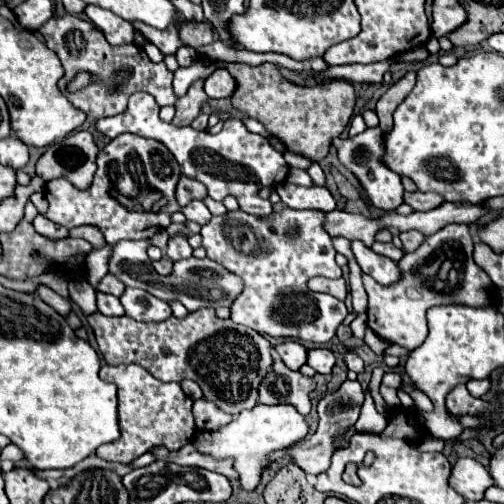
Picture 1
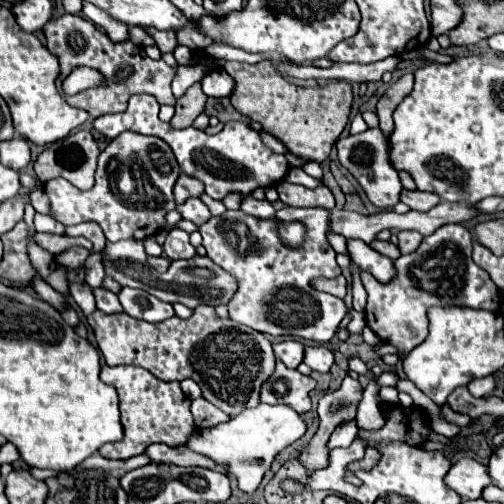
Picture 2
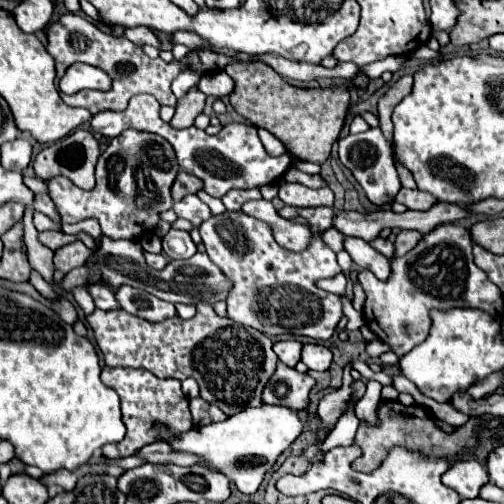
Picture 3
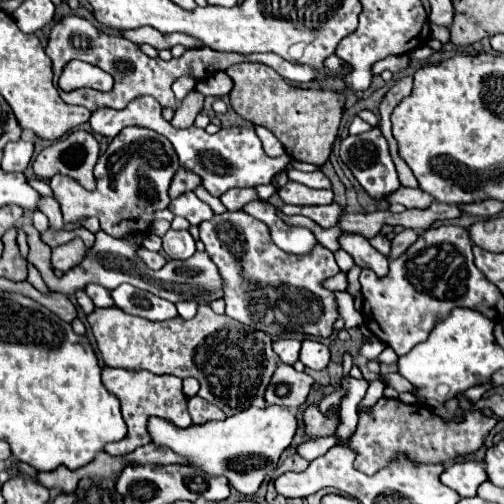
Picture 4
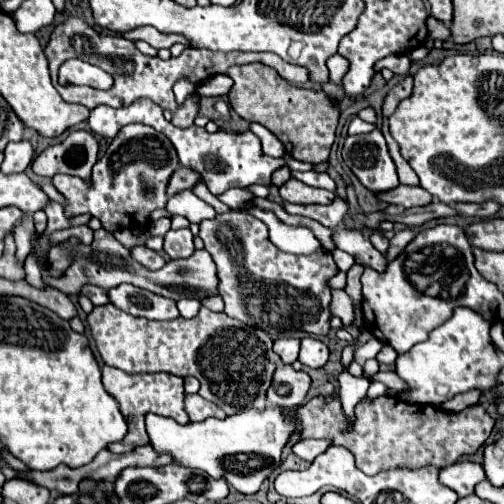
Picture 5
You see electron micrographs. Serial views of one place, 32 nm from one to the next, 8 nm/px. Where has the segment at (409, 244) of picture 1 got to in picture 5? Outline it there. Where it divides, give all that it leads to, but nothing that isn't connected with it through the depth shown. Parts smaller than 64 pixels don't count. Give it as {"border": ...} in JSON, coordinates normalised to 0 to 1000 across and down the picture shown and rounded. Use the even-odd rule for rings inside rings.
{"border":[[[806,452],[806,456],[798,456],[798,460],[786,460],[782,472],[774,476],[774,492],[770,492],[770,496],[774,496],[774,504],[770,504],[774,512],[770,512],[770,516],[782,516],[782,512],[821,476],[821,468],[825,468],[825,460],[813,456],[813,452]]]}

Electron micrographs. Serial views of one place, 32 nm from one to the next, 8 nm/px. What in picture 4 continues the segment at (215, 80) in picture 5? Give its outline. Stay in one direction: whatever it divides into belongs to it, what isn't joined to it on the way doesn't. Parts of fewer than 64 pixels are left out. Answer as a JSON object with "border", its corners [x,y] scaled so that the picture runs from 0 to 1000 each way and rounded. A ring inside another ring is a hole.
{"border":[[[429,143],[421,151],[413,151],[413,159],[397,159],[389,179],[401,183],[405,190],[429,190],[429,194],[440,194],[448,187],[456,187],[464,163],[460,155],[448,151],[448,143]]]}

